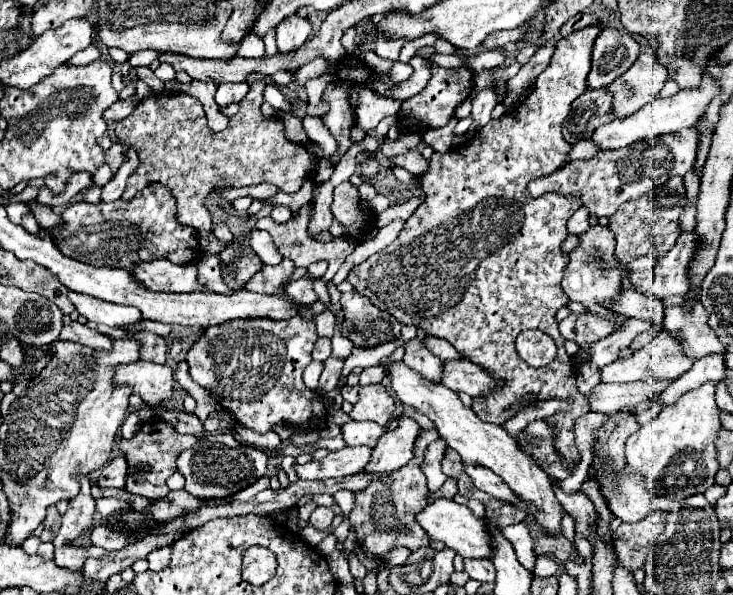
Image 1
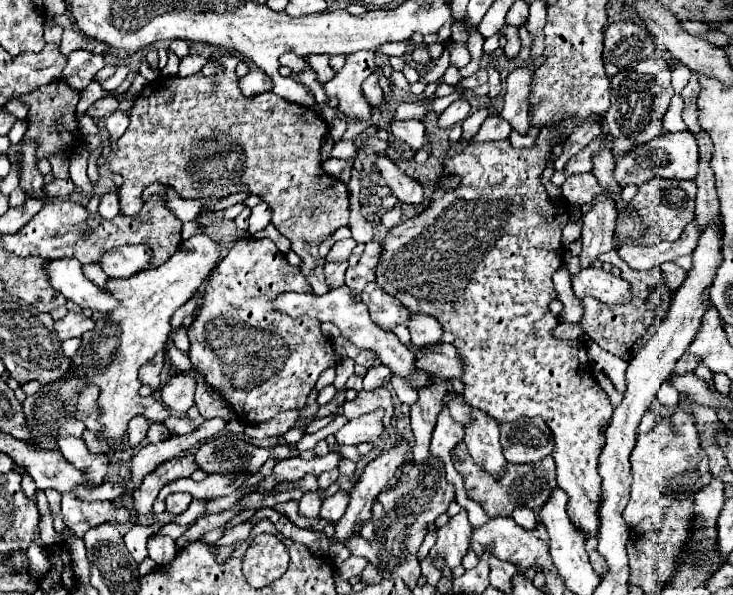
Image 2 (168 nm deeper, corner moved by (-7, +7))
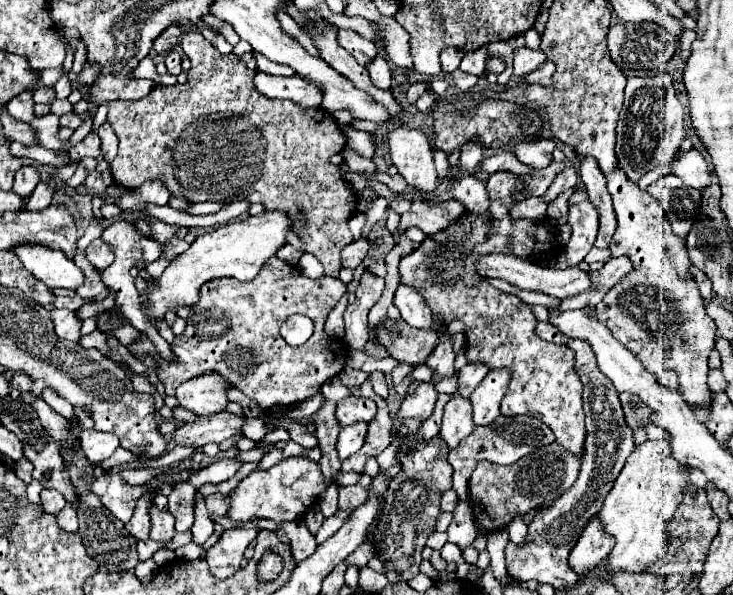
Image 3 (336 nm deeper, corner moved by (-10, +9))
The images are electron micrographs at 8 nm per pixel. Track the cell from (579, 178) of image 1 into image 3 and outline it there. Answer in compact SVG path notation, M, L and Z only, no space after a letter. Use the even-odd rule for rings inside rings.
M691 149L687 153L677 155L671 165L673 165L673 173L679 179L683 179L683 183L687 187L705 189L705 185L709 183L709 167L707 167L707 161L703 159L703 155L697 149Z

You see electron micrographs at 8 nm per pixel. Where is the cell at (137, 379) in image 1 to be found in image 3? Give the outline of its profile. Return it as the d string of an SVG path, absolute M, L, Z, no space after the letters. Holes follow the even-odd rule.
M209 371L205 375L193 377L177 387L175 397L179 399L179 405L197 413L197 415L215 415L225 411L229 399L227 389L229 381L221 377L215 371Z

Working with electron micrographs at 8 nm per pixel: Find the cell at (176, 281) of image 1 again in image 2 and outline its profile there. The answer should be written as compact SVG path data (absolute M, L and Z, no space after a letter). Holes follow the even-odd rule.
M126 245L118 247L110 253L104 253L100 257L100 265L108 277L122 277L128 279L136 275L138 271L148 269L152 263L152 251L148 247L140 245Z

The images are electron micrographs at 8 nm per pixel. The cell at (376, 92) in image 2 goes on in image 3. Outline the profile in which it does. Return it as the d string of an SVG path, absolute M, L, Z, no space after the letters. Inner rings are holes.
M381 55L375 57L375 61L371 61L371 65L367 65L367 71L369 71L369 77L375 87L379 87L379 89L391 87L391 69L389 69L389 63Z

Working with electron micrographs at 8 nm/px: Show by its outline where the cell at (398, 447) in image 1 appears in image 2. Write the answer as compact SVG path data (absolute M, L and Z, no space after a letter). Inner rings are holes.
M402 439L400 443L396 443L396 445L392 445L390 449L382 451L382 453L380 453L376 459L372 459L370 463L366 463L366 467L364 467L364 471L362 471L362 475L360 475L356 487L354 487L352 493L350 493L350 505L348 505L344 517L336 523L336 535L332 537L334 541L344 541L344 539L352 537L352 533L358 531L354 525L356 525L358 521L368 521L368 519L370 519L370 515L372 515L372 503L376 501L378 493L382 493L382 491L388 487L388 483L390 483L390 479L396 475L398 467L408 461L408 453L410 453L410 443L408 443L406 439Z

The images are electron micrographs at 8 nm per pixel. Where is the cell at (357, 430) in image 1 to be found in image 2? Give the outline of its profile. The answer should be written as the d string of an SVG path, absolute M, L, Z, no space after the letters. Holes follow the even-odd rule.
M380 411L368 413L364 417L356 417L348 421L340 431L336 431L336 441L340 445L356 445L356 443L376 443L384 433L384 425L380 419Z

